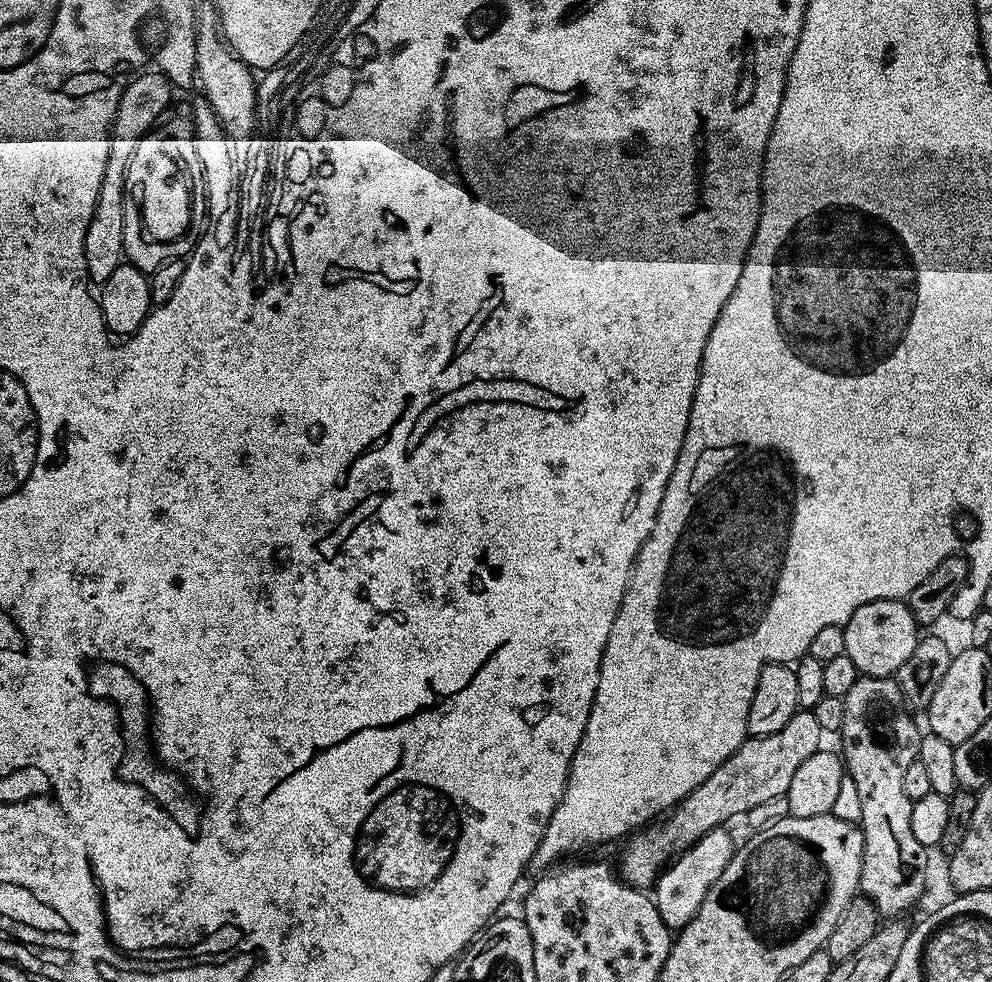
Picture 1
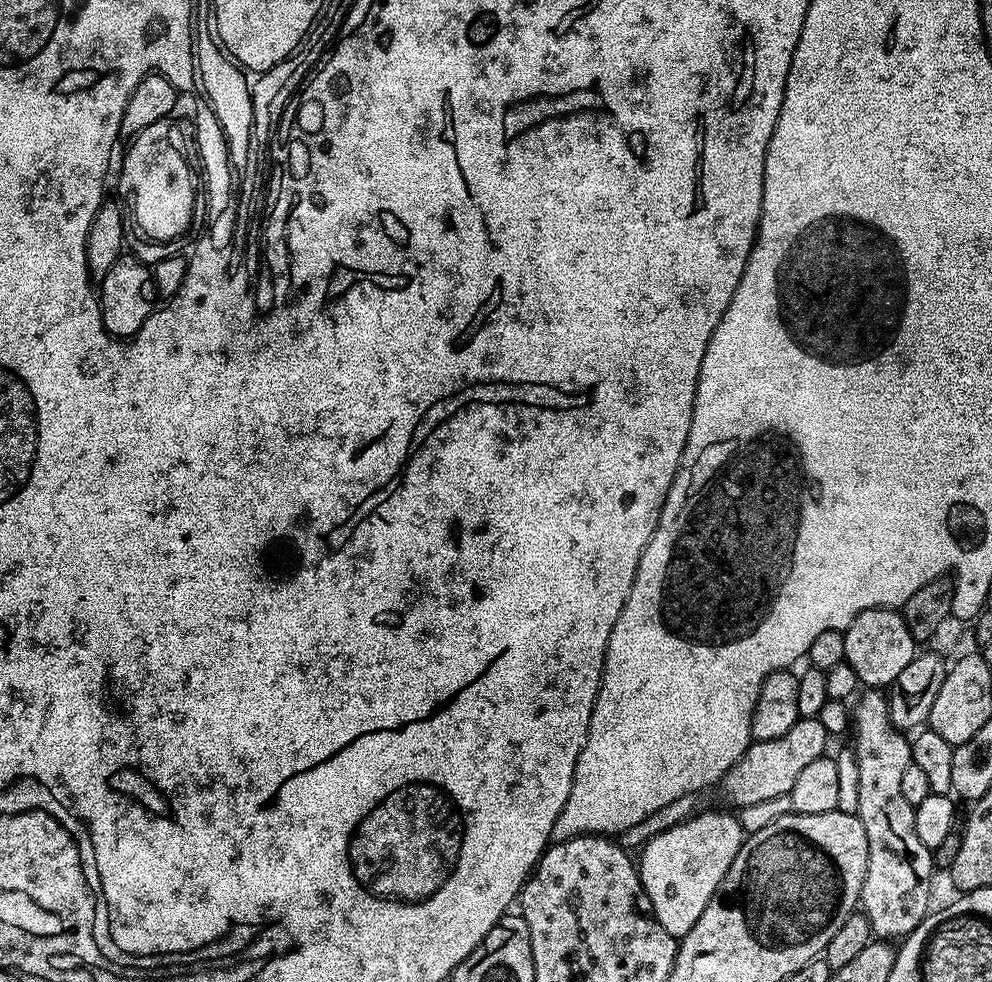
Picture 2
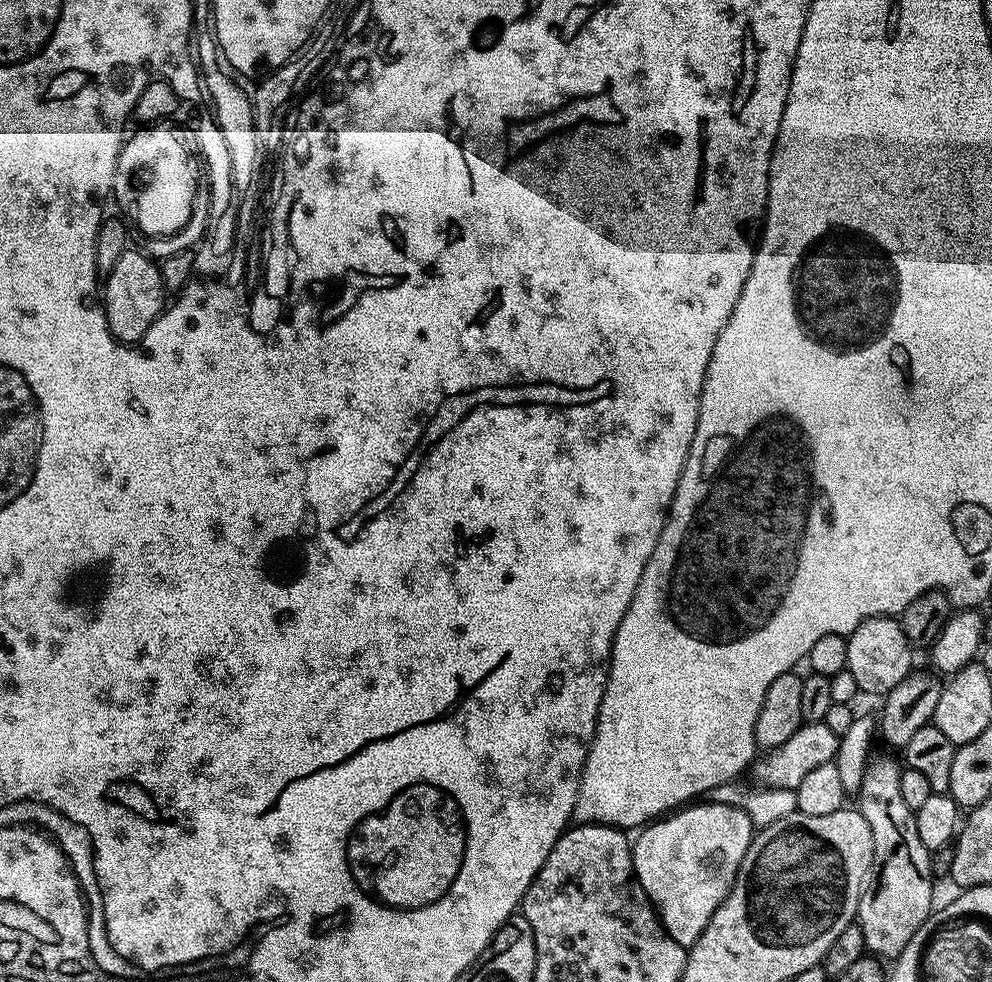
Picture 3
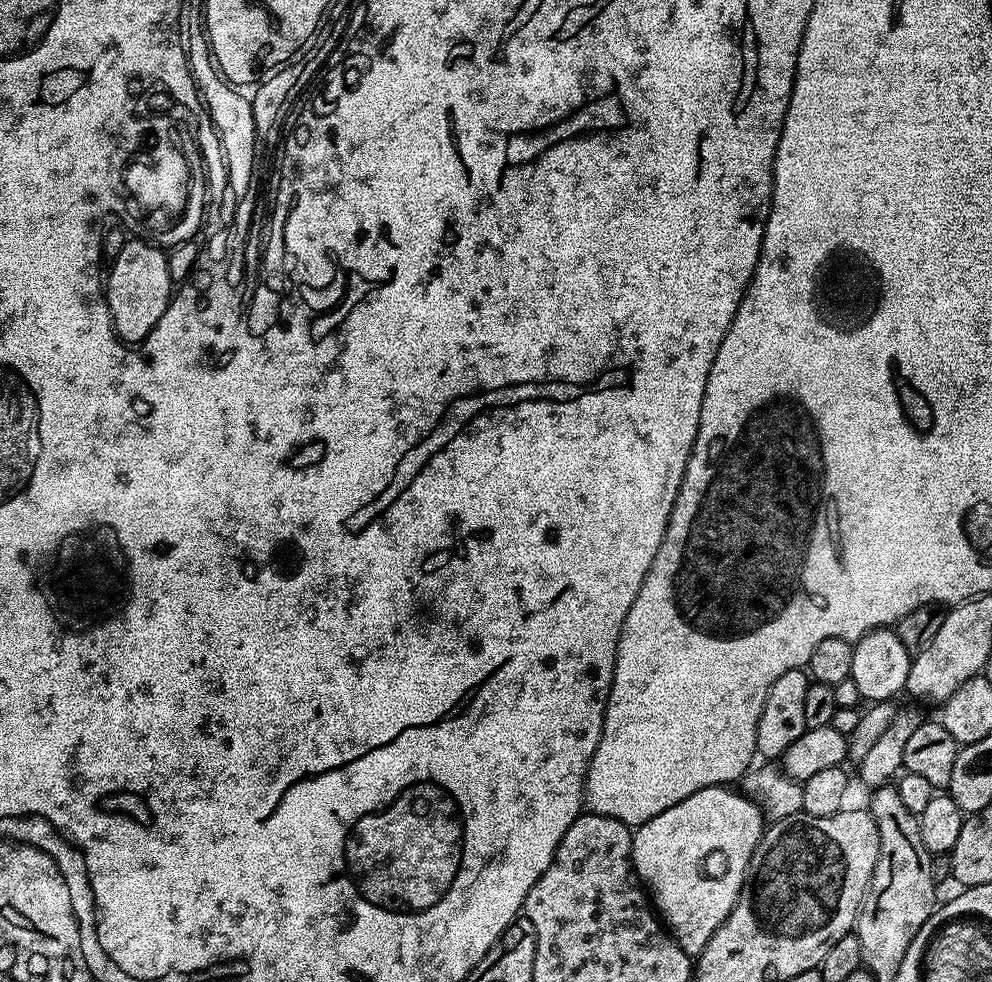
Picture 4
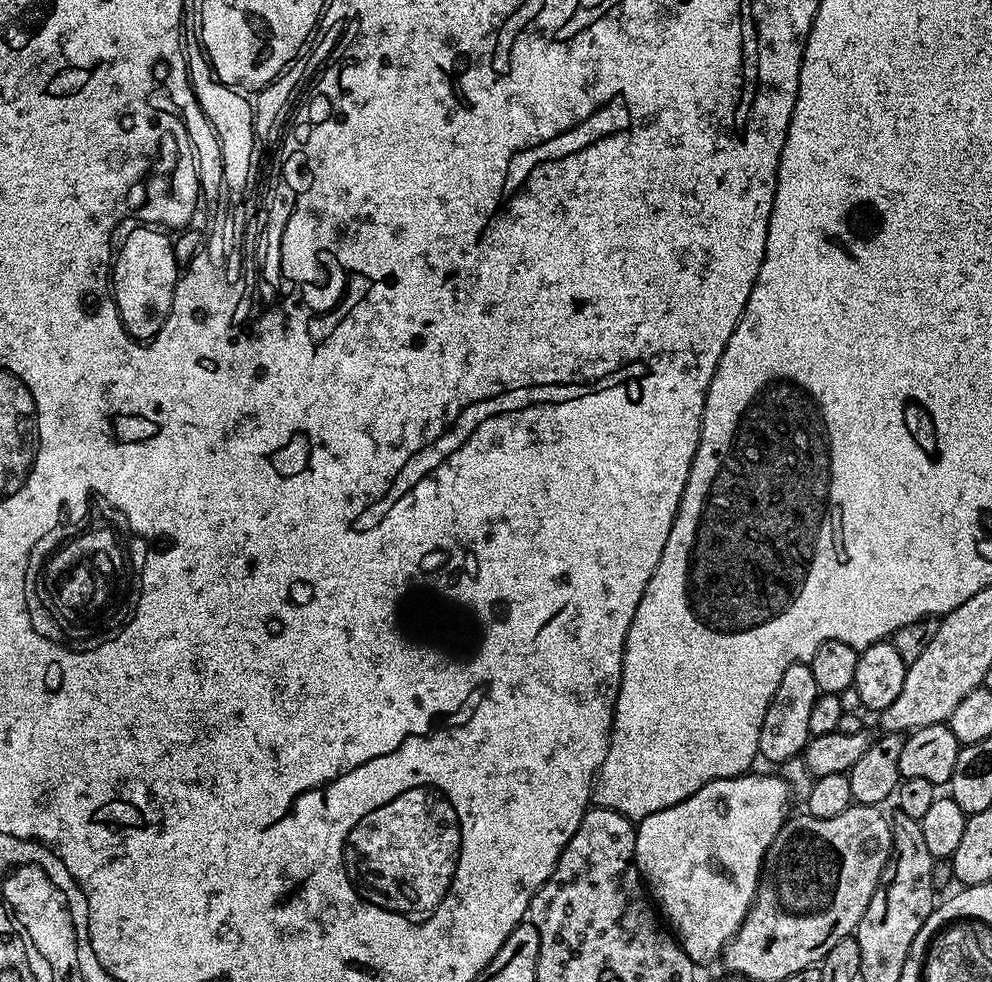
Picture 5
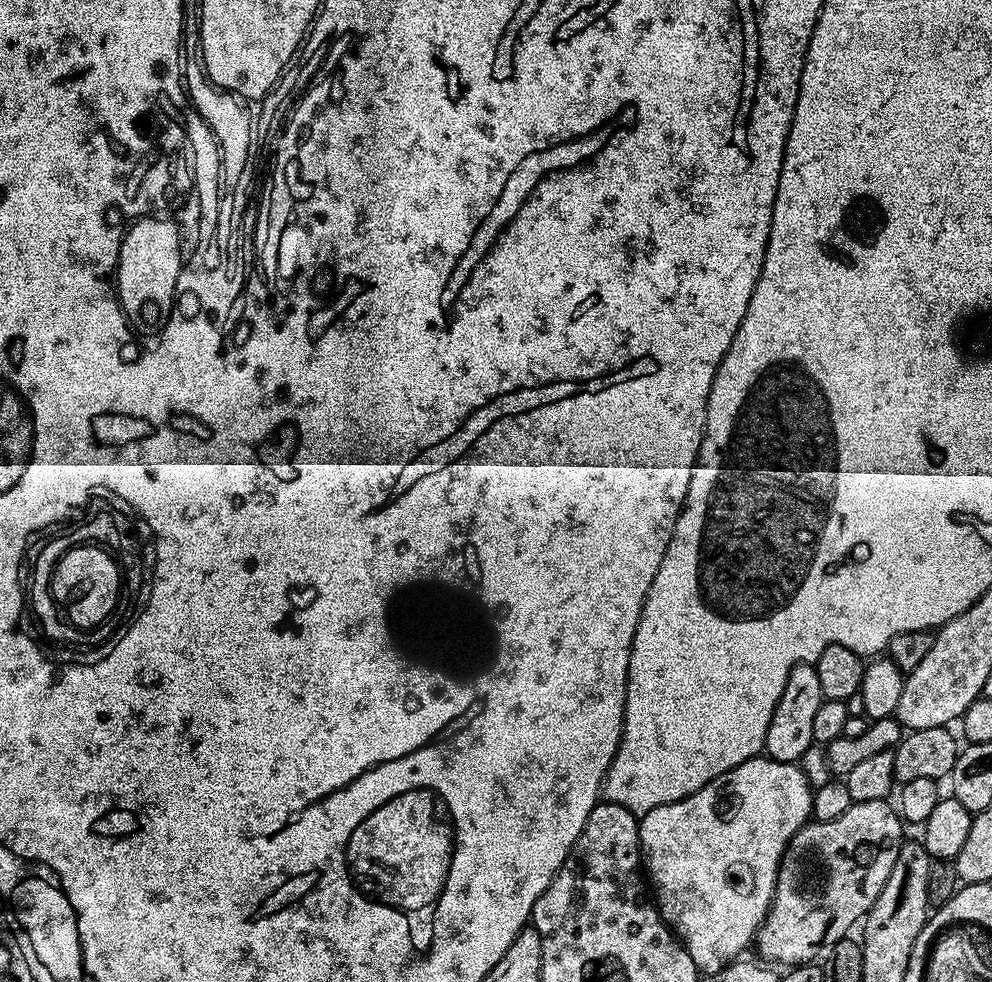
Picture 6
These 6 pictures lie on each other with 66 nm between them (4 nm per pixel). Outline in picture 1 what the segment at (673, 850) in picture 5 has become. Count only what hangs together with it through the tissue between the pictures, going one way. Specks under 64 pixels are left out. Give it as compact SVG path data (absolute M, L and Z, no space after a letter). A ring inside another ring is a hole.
M724 826L710 830L691 848L683 849L661 871L654 885L654 899L662 922L670 930L685 928L691 922L694 914L702 906L710 886L714 886L714 882L718 882L722 870L726 870L734 851L732 836L727 832L728 830Z

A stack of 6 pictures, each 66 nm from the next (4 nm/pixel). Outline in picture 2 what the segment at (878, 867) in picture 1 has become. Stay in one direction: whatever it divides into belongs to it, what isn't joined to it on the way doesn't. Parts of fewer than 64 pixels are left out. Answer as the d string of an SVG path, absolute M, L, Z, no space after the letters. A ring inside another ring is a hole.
M868 690L854 704L854 755L858 770L858 815L866 830L868 865L860 904L872 924L873 937L896 942L910 935L930 911L924 891L934 873L933 849L922 846L914 830L916 809L902 798L902 773L912 762L912 746L903 731L892 725L883 691Z

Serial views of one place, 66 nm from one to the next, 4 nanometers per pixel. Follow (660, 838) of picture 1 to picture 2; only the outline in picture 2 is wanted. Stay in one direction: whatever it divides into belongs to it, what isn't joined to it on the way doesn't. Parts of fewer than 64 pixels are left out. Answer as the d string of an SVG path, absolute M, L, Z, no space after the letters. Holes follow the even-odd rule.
M801 718L794 726L790 726L790 730L786 730L786 734L782 734L782 738L758 740L749 744L744 757L724 775L722 787L725 798L737 804L736 808L741 810L768 799L789 795L802 769L829 751L828 743L828 731L819 718Z

